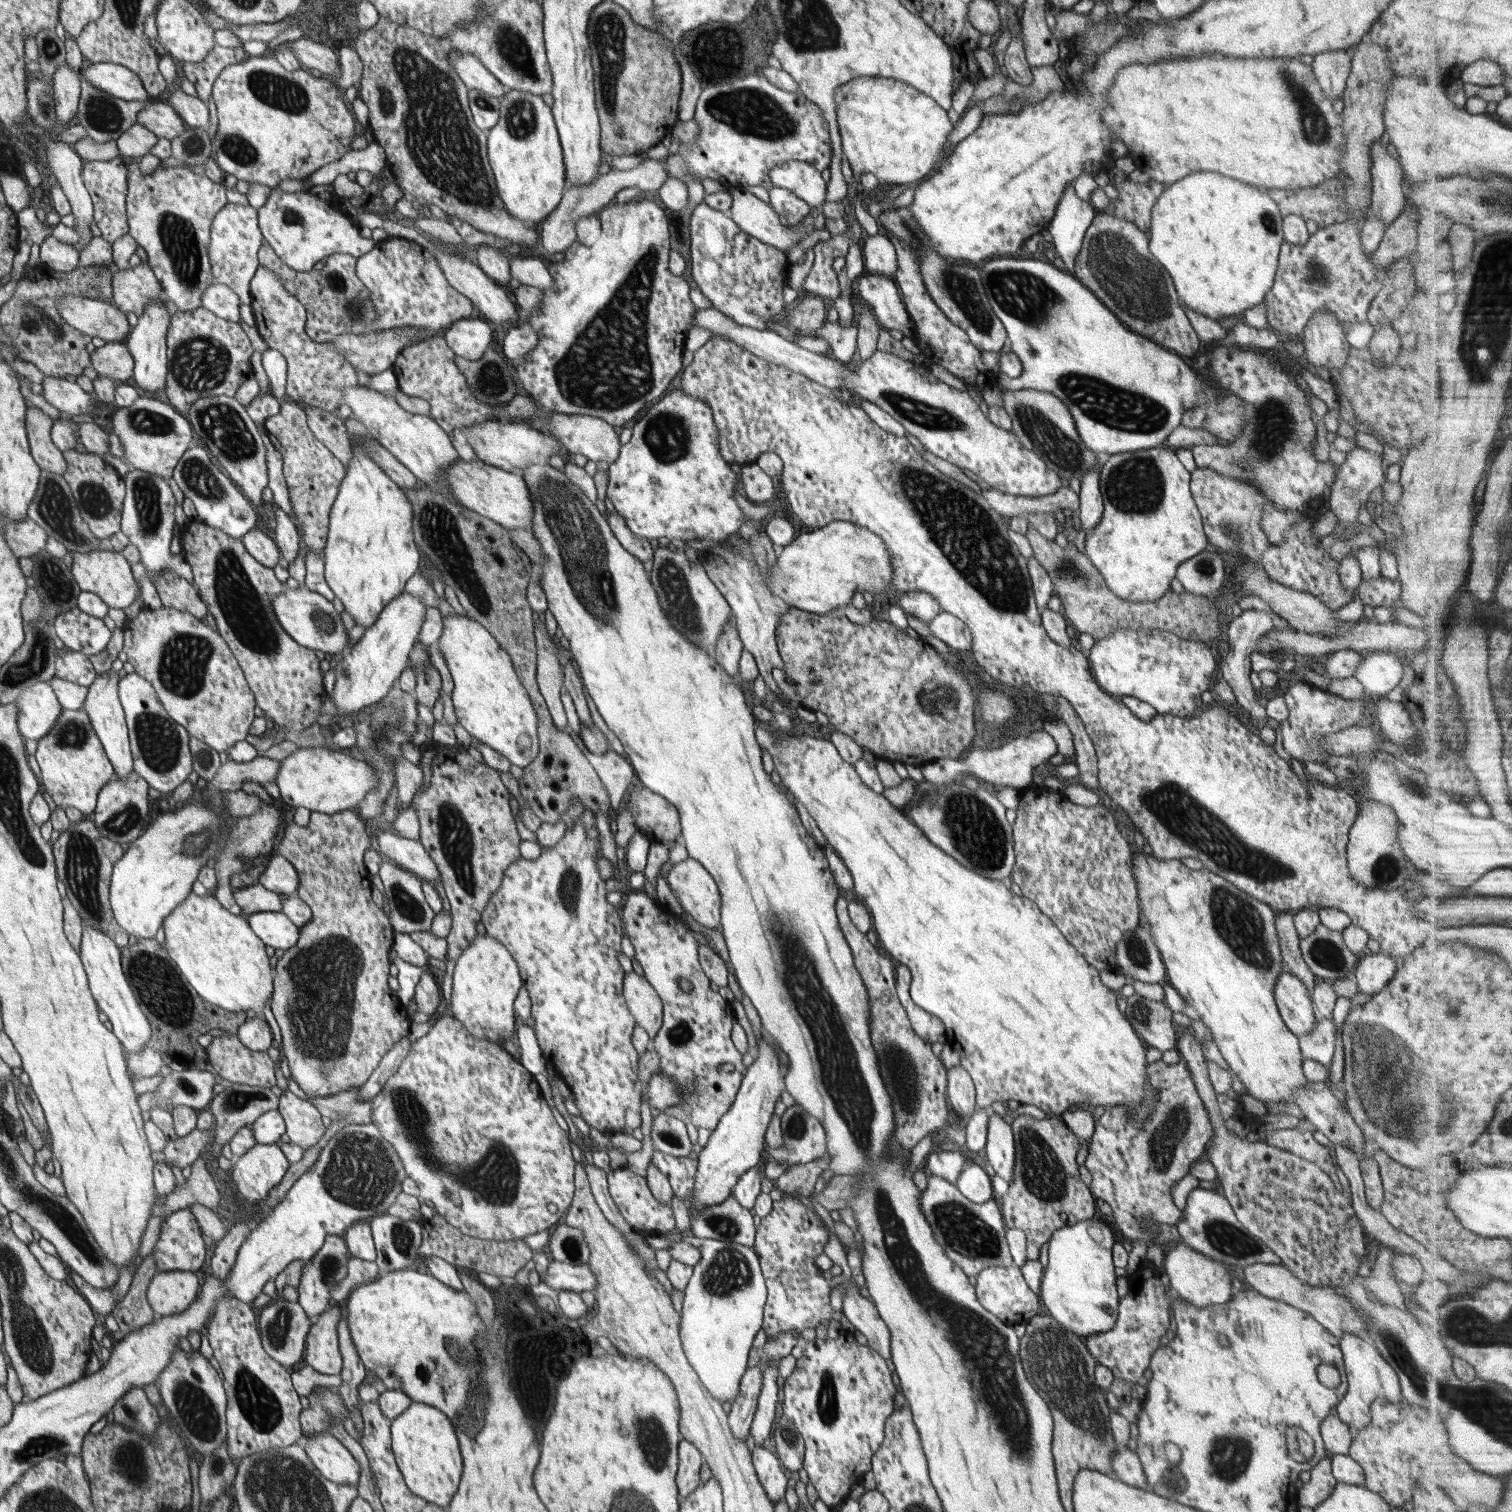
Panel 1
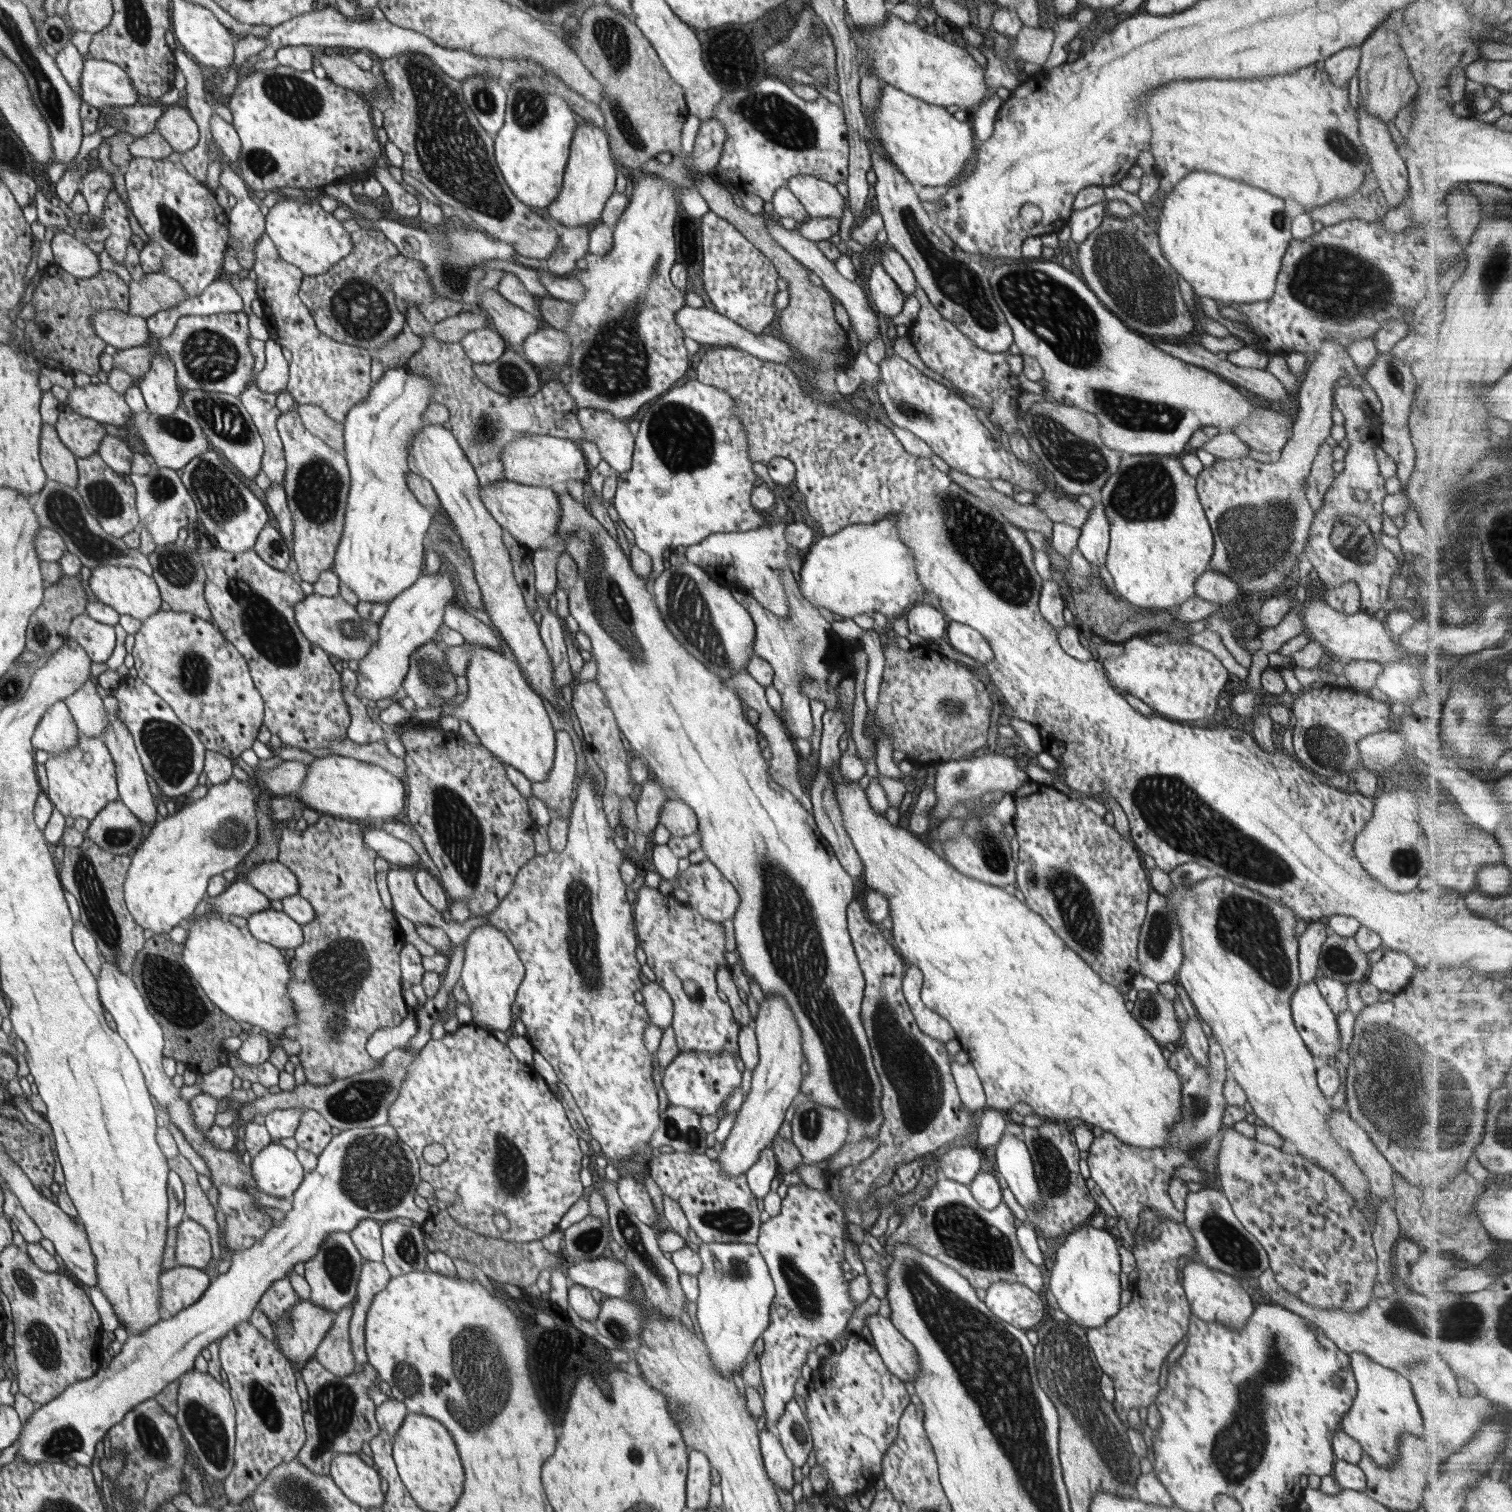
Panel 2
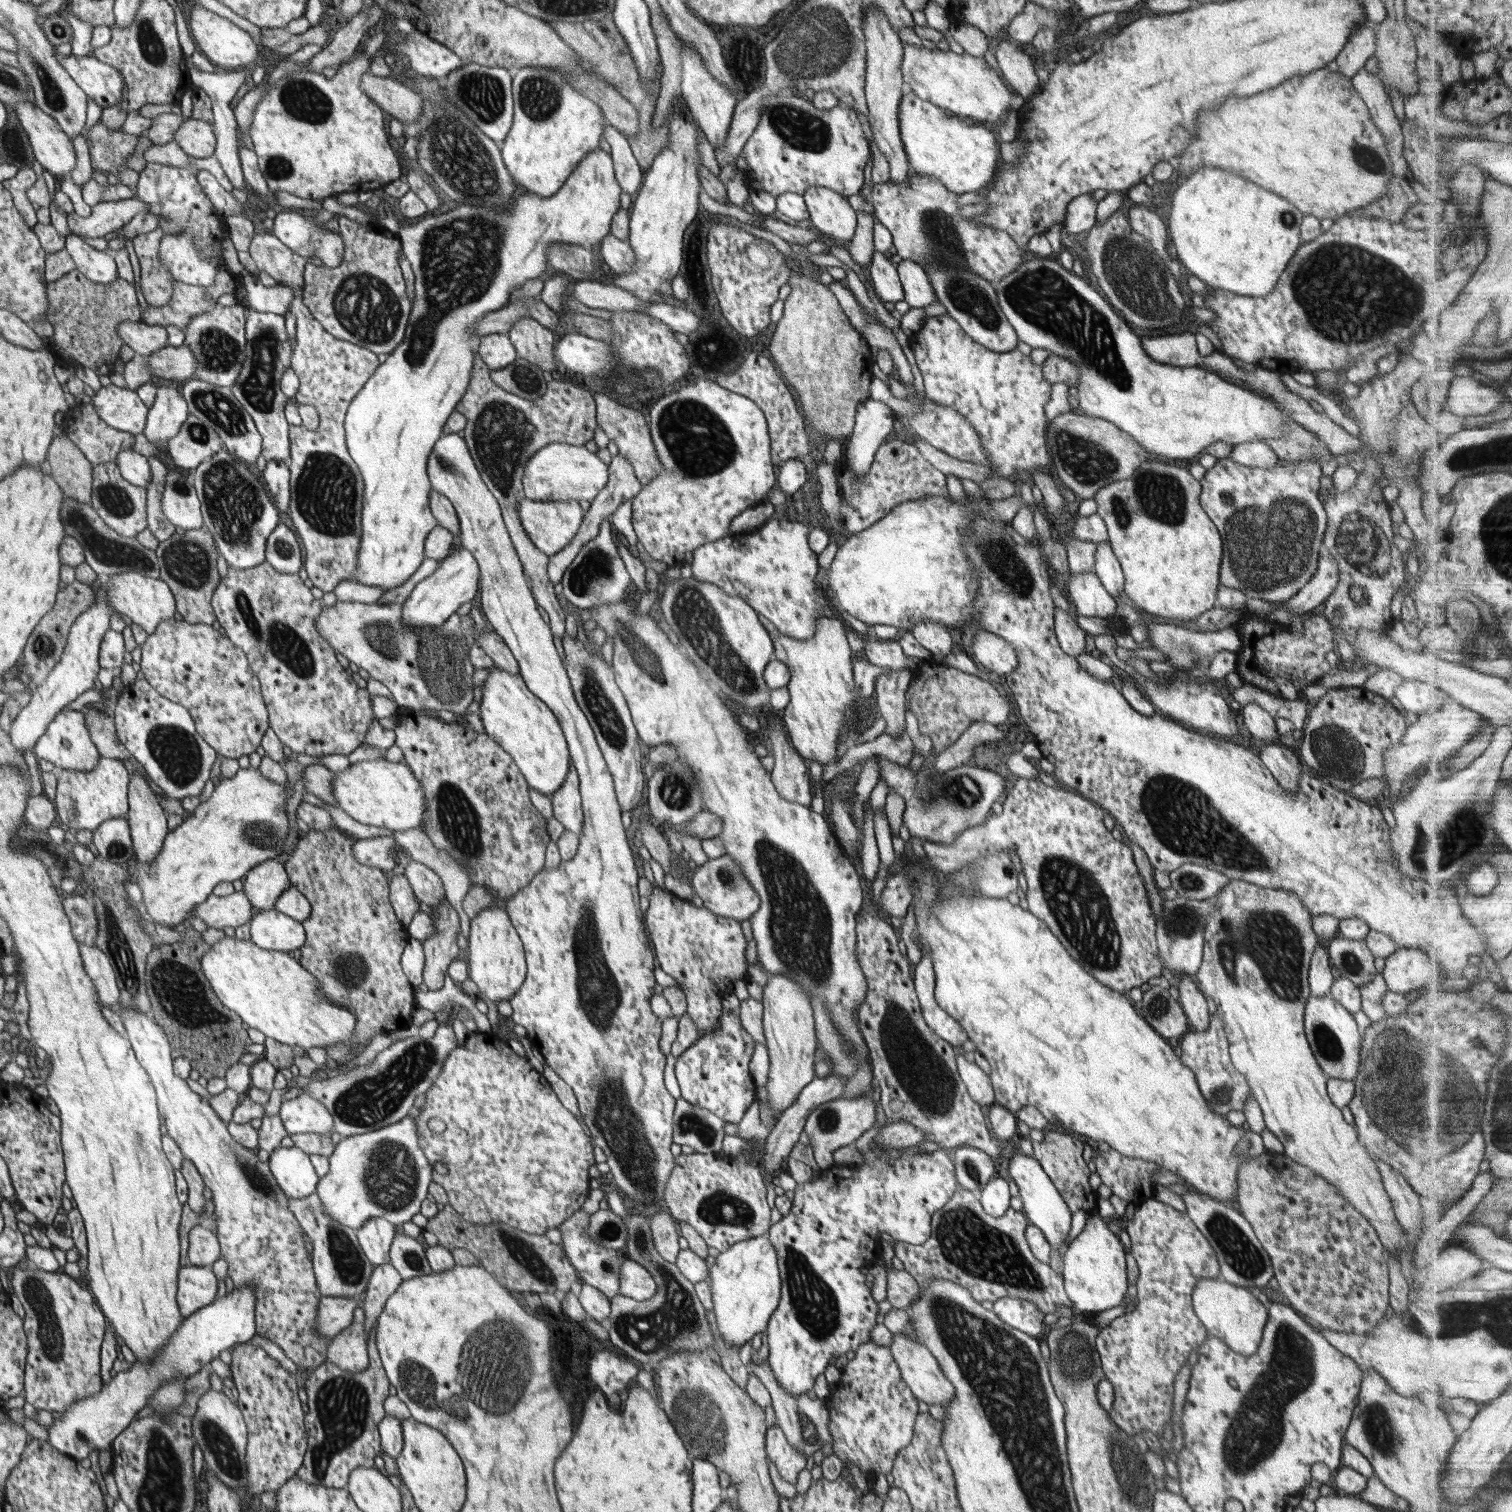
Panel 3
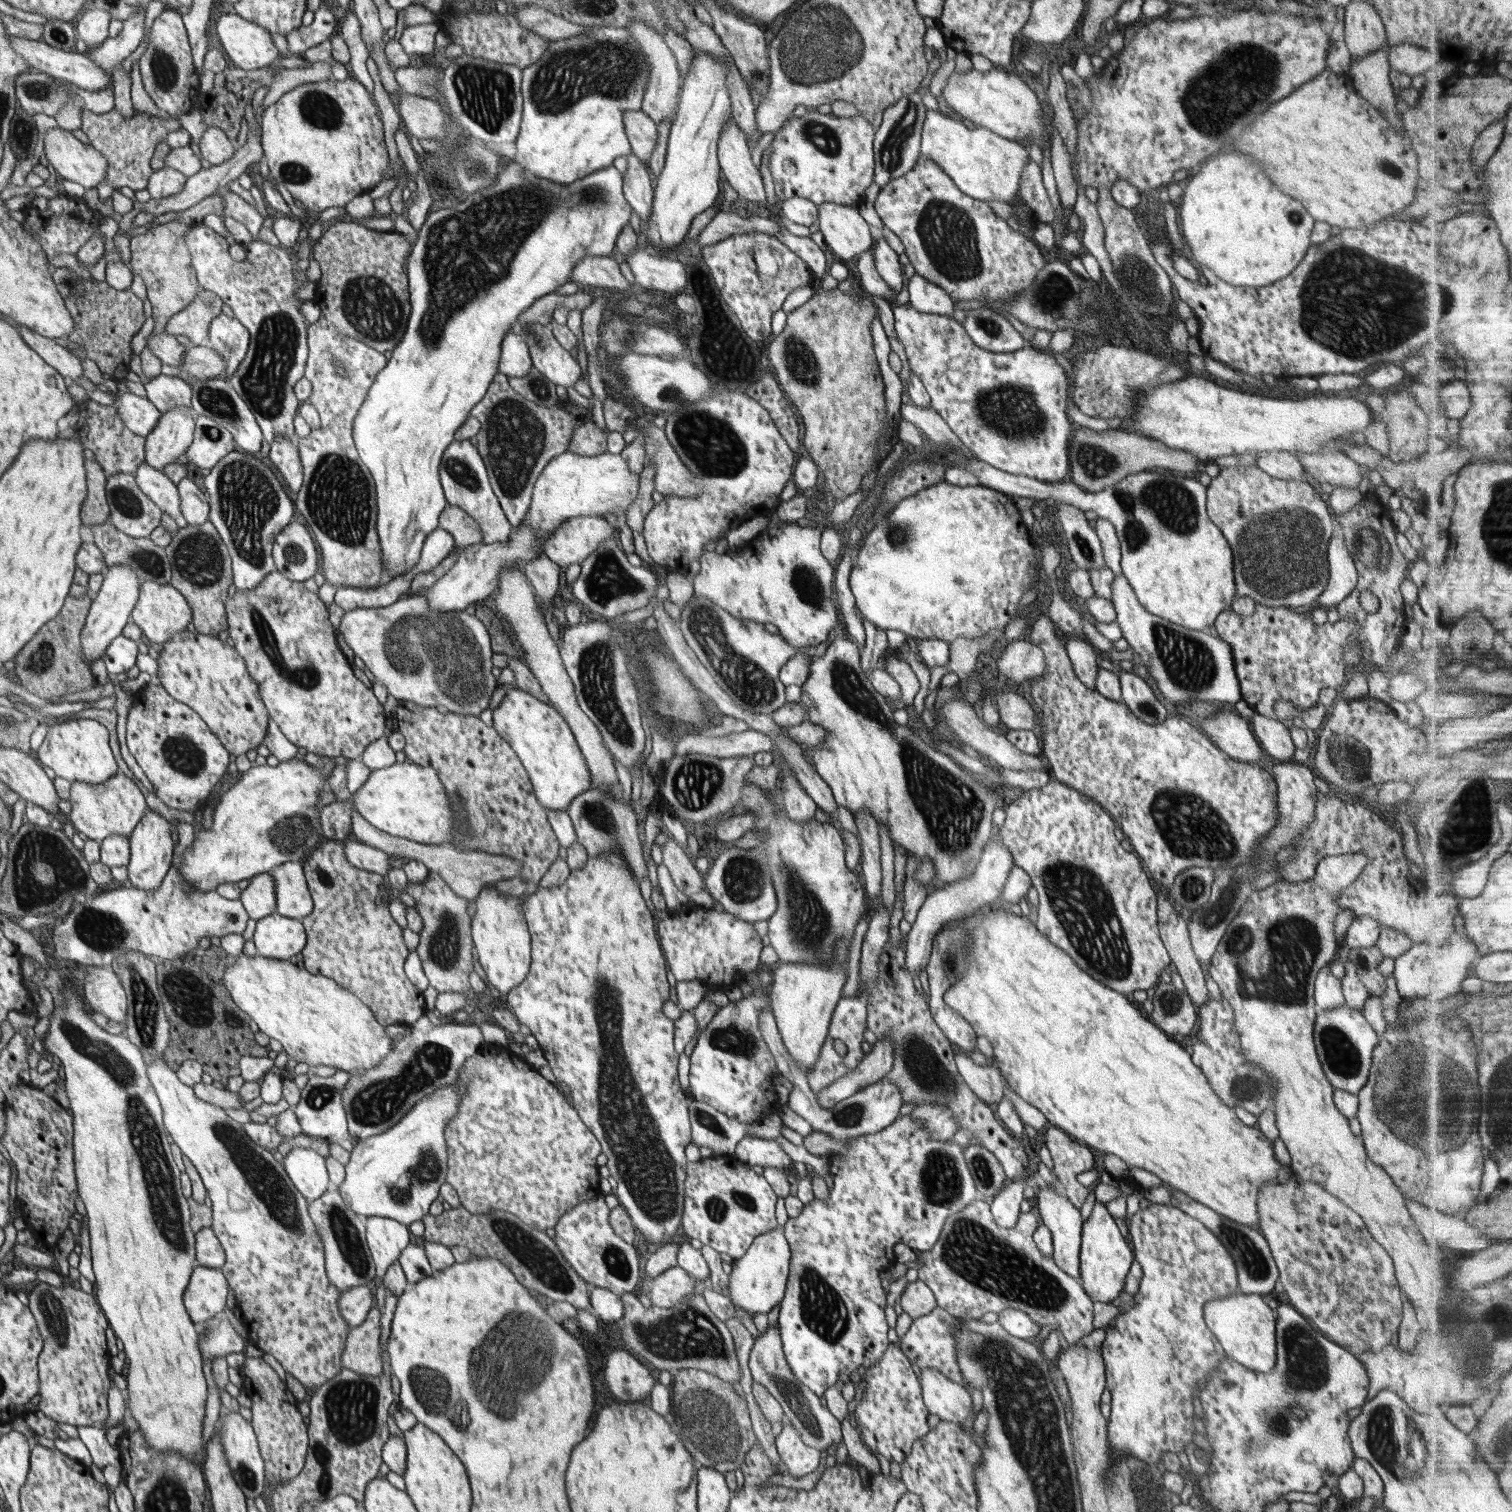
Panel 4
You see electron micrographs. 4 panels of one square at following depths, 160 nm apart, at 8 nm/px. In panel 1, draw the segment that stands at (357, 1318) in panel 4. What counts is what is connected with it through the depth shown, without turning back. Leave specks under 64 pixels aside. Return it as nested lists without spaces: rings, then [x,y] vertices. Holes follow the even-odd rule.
[[[284,1298],[272,1301],[258,1311],[258,1327],[266,1354],[282,1366],[292,1366],[302,1360],[310,1329],[314,1321],[306,1314],[303,1306],[297,1302],[286,1301]]]

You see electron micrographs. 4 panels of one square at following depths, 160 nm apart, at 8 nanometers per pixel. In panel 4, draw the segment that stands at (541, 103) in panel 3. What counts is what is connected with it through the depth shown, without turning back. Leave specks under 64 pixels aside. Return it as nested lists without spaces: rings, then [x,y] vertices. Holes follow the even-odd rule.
[[[595,26],[589,27],[587,33],[582,33],[577,37],[570,37],[564,40],[551,42],[550,48],[546,50],[546,58],[542,61],[536,61],[533,65],[522,69],[521,93],[523,98],[523,115],[521,120],[521,129],[516,139],[518,152],[514,156],[516,161],[523,169],[530,171],[532,175],[543,179],[548,179],[553,187],[564,187],[571,182],[584,178],[596,170],[602,170],[612,166],[612,162],[618,156],[627,156],[631,154],[632,147],[628,140],[624,126],[623,112],[625,110],[643,110],[643,94],[647,87],[647,75],[649,66],[646,58],[642,58],[638,50],[637,42],[632,38],[631,32],[624,27],[615,26]]]

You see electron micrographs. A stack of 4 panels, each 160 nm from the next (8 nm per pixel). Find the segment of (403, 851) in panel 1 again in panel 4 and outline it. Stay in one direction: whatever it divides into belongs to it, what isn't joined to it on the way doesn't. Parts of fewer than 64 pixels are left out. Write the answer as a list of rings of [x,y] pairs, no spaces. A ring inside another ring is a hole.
[[[353,838],[347,839],[346,854],[348,861],[360,871],[373,871],[375,874],[387,874],[394,866],[392,858],[385,852]]]

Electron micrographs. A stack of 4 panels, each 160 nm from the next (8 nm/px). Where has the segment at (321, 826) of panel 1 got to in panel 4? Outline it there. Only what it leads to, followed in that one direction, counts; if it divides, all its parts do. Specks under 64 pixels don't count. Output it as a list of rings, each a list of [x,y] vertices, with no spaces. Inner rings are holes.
[[[324,839],[302,862],[314,901],[313,911],[300,919],[309,934],[302,962],[310,974],[333,978],[353,991],[385,1027],[414,1024],[424,1014],[424,996],[402,970],[409,949],[402,940],[402,926],[390,916],[388,906],[378,904],[384,878],[373,871],[360,871],[344,856],[344,849],[336,840]]]

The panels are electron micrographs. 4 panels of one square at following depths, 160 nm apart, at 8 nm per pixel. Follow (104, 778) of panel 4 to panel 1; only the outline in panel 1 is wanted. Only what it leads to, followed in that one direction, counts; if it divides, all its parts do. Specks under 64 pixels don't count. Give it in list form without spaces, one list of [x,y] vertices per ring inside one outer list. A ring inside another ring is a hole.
[[[46,680],[29,686],[14,702],[19,706],[18,726],[23,739],[40,741],[61,716],[62,705]]]

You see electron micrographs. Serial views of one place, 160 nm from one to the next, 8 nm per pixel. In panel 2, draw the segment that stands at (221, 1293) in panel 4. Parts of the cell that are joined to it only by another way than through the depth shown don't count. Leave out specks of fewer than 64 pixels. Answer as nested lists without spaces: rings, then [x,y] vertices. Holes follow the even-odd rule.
[[[176,1266],[161,1275],[161,1306],[166,1316],[173,1316],[201,1300],[210,1278],[202,1269]]]

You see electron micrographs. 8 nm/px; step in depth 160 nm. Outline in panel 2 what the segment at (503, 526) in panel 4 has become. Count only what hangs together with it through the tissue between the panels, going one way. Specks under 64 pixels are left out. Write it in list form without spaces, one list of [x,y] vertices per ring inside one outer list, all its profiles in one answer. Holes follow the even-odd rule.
[[[426,424],[421,432],[415,434],[411,445],[413,448],[409,452],[409,470],[432,483],[438,498],[441,499],[443,510],[456,523],[462,541],[472,557],[476,579],[485,601],[485,611],[492,624],[508,644],[518,666],[522,667],[522,674],[529,679],[533,690],[542,698],[546,698],[557,711],[567,712],[568,718],[576,722],[568,700],[564,700],[565,695],[555,685],[553,662],[541,637],[539,623],[532,618],[524,591],[514,574],[511,554],[505,545],[505,531],[482,500],[480,482],[464,448],[457,441],[453,431],[440,424]],[[591,760],[588,763],[589,774],[586,774],[577,787],[577,800],[572,809],[570,815],[568,834],[567,834],[567,845],[562,852],[548,851],[546,854],[538,854],[528,864],[522,866],[520,873],[517,875],[517,879],[514,882],[513,889],[510,894],[505,897],[504,901],[493,910],[492,913],[488,914],[487,920],[492,923],[498,930],[505,931],[508,935],[510,942],[516,947],[520,953],[521,961],[525,965],[525,978],[522,981],[522,986],[518,989],[517,1003],[520,1006],[520,1013],[517,1018],[518,1021],[522,1021],[526,1026],[525,1037],[528,1042],[531,1043],[533,1050],[537,1050],[544,1056],[544,1058],[552,1065],[554,1072],[560,1082],[563,1082],[568,1086],[568,1090],[573,1094],[576,1100],[578,1108],[580,1108],[592,1138],[600,1144],[601,1154],[616,1165],[619,1168],[622,1164],[622,1170],[626,1170],[627,1174],[632,1174],[639,1179],[642,1175],[649,1172],[648,1161],[638,1163],[636,1161],[629,1161],[631,1156],[635,1156],[637,1152],[644,1152],[646,1145],[650,1142],[652,1135],[656,1132],[659,1127],[660,1120],[660,1102],[658,1101],[658,1089],[654,1085],[654,1078],[652,1078],[652,1072],[654,1068],[654,1058],[652,1053],[646,1048],[644,1044],[644,1031],[646,1027],[650,1025],[650,1016],[646,1012],[646,1007],[640,1002],[636,1001],[636,992],[642,990],[646,980],[642,975],[642,965],[636,959],[636,946],[639,942],[637,939],[637,930],[635,929],[635,918],[633,915],[633,904],[628,902],[626,897],[627,885],[624,880],[620,878],[620,866],[628,859],[627,856],[622,853],[623,850],[616,847],[616,834],[613,828],[610,826],[606,814],[604,814],[604,804],[602,804],[603,796],[596,794],[596,780],[599,780],[599,771],[594,767]]]

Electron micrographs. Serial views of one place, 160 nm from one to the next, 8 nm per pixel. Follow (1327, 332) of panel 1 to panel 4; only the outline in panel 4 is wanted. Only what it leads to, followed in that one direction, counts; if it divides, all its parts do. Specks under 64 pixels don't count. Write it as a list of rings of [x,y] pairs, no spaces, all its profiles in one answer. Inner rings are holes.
[[[1258,466],[1252,467],[1221,467],[1218,476],[1211,479],[1207,486],[1207,513],[1210,520],[1218,526],[1222,535],[1226,538],[1233,552],[1233,567],[1235,574],[1236,595],[1253,598],[1257,603],[1269,607],[1297,607],[1314,606],[1318,597],[1326,588],[1329,579],[1329,560],[1327,559],[1327,548],[1333,533],[1334,520],[1332,511],[1328,508],[1329,503],[1325,502],[1317,489],[1304,480],[1280,480],[1270,474],[1263,474],[1263,470]]]

